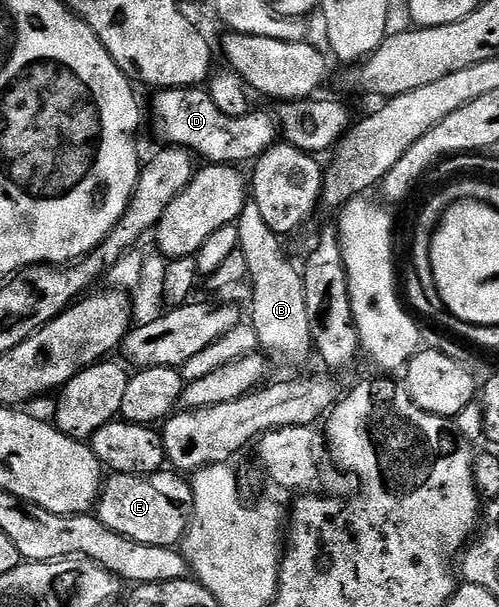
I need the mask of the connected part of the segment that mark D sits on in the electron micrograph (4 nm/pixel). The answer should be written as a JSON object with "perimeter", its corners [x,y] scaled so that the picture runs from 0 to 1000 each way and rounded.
{"perimeter":[[[393,143],[387,147],[321,147],[311,158],[311,199],[319,208],[311,219],[337,241],[359,241],[381,247],[393,260],[425,272],[471,272],[479,265],[509,267],[513,259],[523,257],[539,241],[553,237],[561,224],[561,209],[553,194],[543,186],[517,186],[505,183],[481,193],[455,193],[427,170],[421,152],[413,145]]]}

